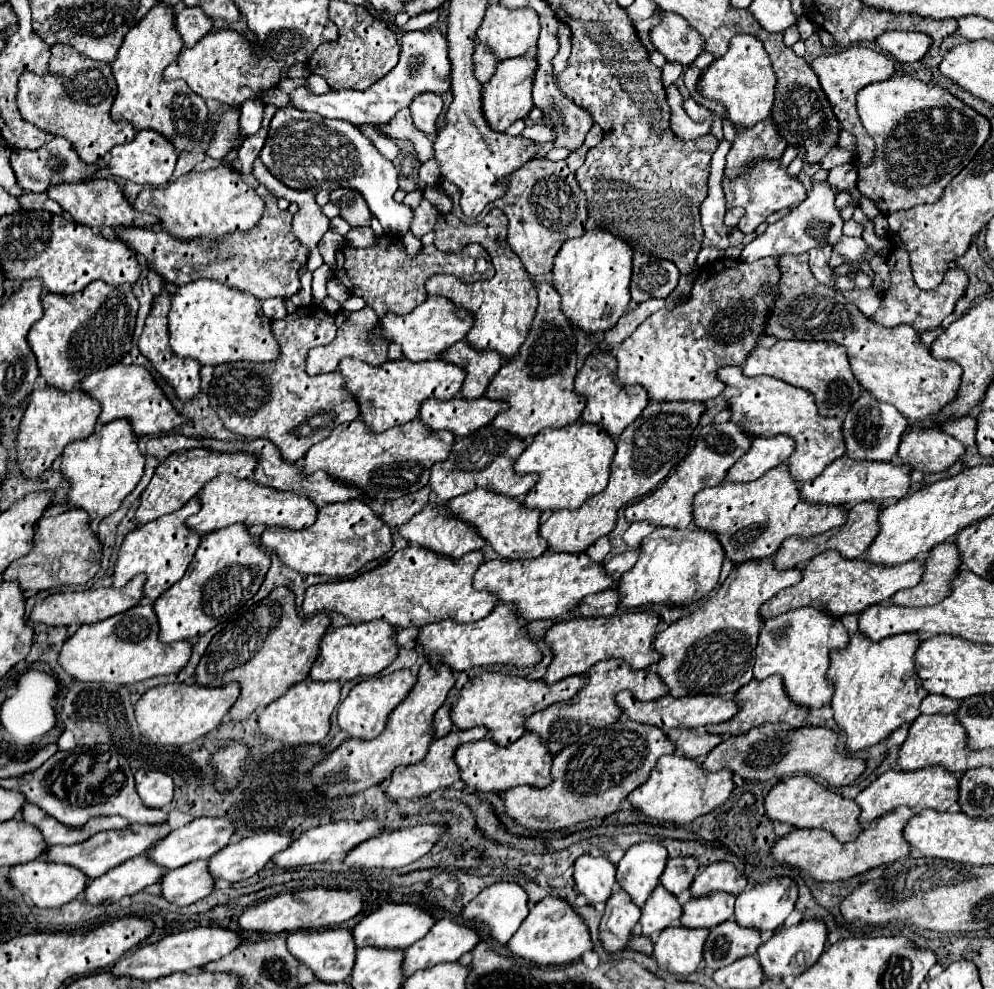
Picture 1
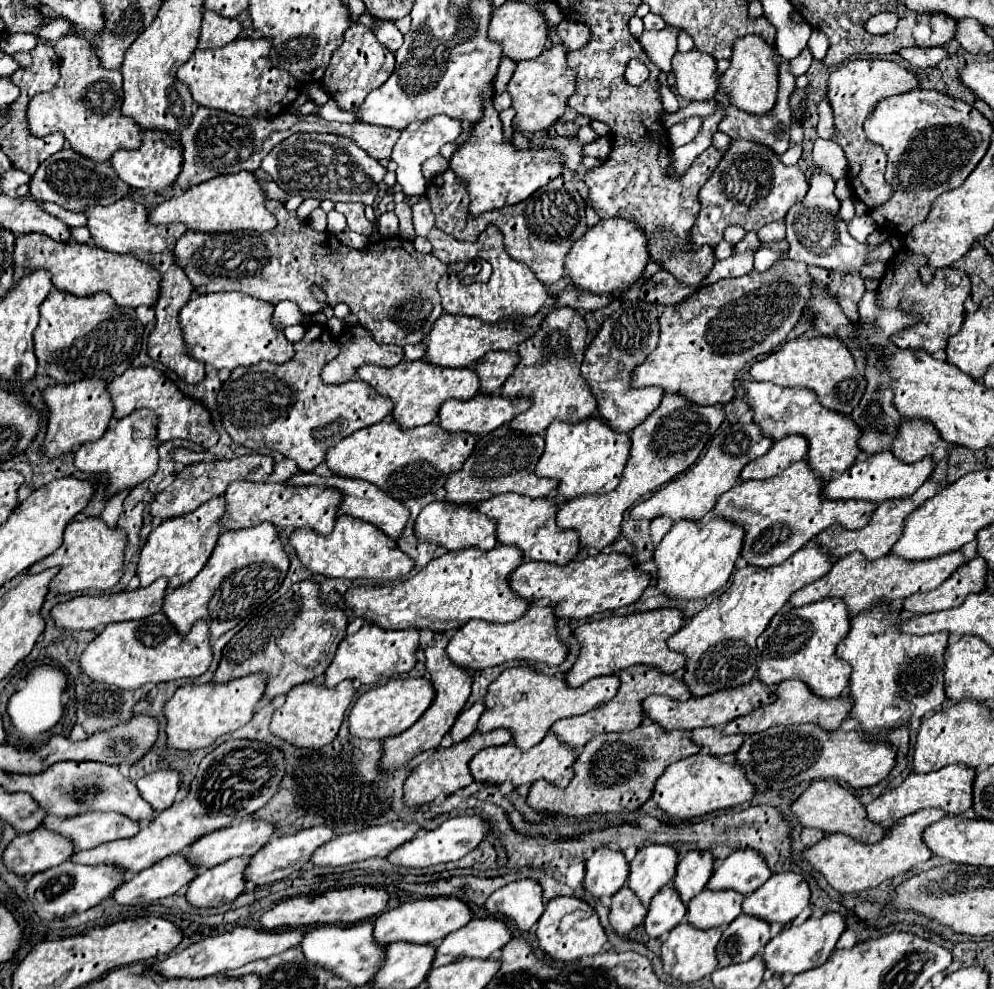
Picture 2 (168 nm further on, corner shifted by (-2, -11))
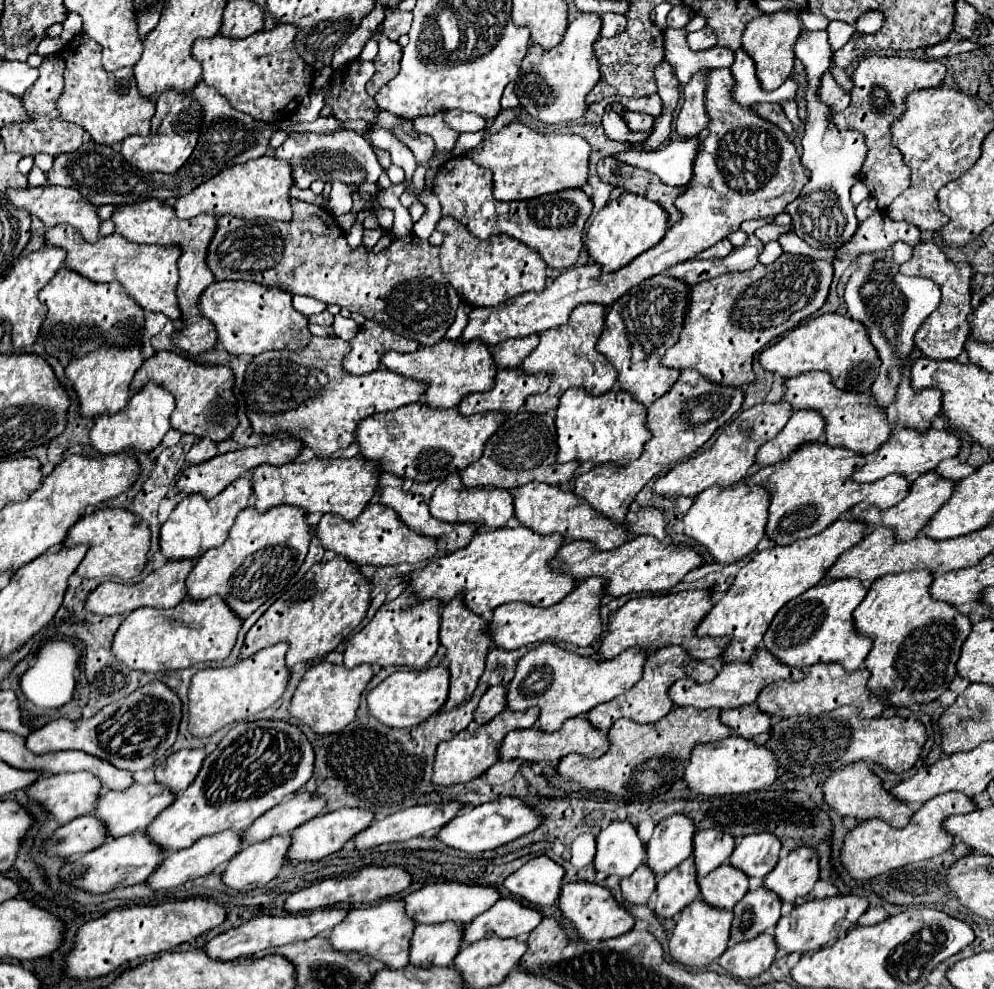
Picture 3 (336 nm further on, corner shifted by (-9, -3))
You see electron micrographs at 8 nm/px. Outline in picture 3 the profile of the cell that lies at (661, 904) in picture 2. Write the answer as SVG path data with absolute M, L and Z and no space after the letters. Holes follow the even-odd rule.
M688 857L684 863L680 863L676 869L672 869L672 873L666 873L656 883L654 911L660 919L674 919L686 905L694 903L698 897L700 897L700 891L698 891L698 881L696 881L696 867L692 865L692 857Z

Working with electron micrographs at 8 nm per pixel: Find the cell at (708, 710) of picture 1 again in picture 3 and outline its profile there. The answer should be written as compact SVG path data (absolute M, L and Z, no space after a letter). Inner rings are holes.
M758 647L752 655L750 663L728 663L724 669L710 681L710 683L696 683L692 679L680 679L676 681L668 695L672 697L672 703L676 707L694 707L694 709L736 709L740 705L752 705L758 697L758 693L776 681L800 681L804 677L802 669L788 669L786 665L780 665L776 657L770 657L770 653L764 647Z

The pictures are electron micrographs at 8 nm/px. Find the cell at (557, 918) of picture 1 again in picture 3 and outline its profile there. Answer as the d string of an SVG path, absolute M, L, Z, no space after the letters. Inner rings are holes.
M578 881L578 883L562 885L558 907L562 917L566 917L574 925L580 939L584 941L604 941L604 939L620 937L634 927L634 919L616 903L614 895L606 887L600 887L594 883Z

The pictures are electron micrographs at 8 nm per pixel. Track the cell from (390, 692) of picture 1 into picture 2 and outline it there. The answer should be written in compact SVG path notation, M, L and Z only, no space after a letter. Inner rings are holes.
M425 677L391 679L381 687L363 693L349 711L349 731L363 739L387 739L409 729L433 703L435 689Z

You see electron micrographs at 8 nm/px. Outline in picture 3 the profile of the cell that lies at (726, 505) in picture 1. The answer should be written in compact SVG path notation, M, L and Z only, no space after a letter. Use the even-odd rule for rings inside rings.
M816 441L816 443L810 443L810 445L802 445L786 461L770 465L770 467L762 467L758 473L750 475L748 477L750 487L762 485L770 493L766 537L776 545L790 545L798 539L806 539L806 537L812 537L812 535L824 531L842 513L846 513L850 507L854 507L862 501L872 505L872 507L878 507L878 509L888 509L888 507L896 505L900 499L906 497L910 483L904 481L904 477L886 477L884 481L874 481L874 483L868 483L868 485L860 485L860 483L852 481L854 469L860 467L862 463L864 463L864 457L856 457L856 453L848 453L848 449L830 449L822 441Z

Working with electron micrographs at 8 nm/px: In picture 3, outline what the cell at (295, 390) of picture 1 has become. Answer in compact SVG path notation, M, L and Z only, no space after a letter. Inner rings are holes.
M312 337L308 349L302 351L270 351L256 355L246 367L242 395L246 401L246 417L256 435L288 435L310 447L316 457L332 457L340 447L348 447L354 441L356 425L374 413L394 411L402 405L410 405L422 399L424 385L420 381L408 381L384 367L370 375L350 375L342 367L342 359L350 351L350 343L340 337Z

